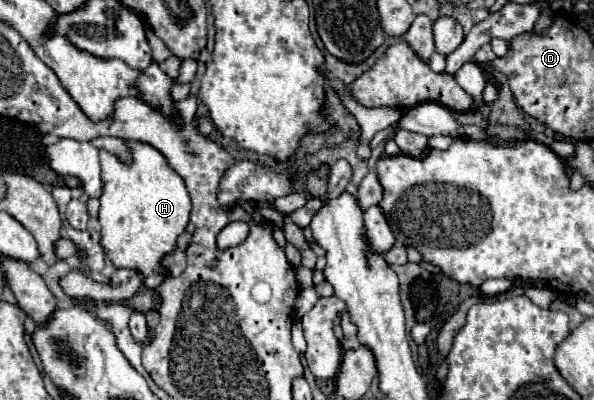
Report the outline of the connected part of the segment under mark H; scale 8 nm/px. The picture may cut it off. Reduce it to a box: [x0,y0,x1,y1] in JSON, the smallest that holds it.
[100,140,190,288]

